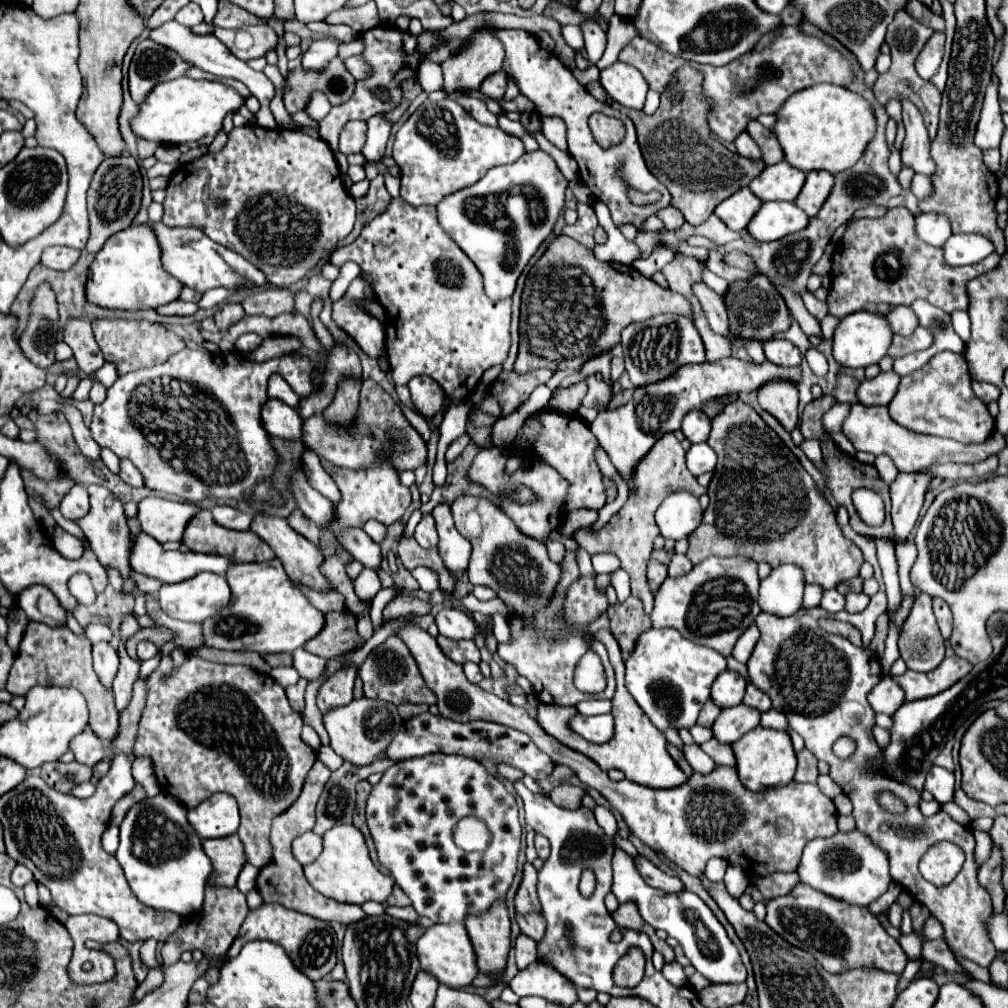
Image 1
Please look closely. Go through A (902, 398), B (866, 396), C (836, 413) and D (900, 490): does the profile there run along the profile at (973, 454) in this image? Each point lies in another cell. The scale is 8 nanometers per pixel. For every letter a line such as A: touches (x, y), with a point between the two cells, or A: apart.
A: touches (931, 434)
B: touches (871, 405)
C: touches (845, 418)
D: touches (910, 471)

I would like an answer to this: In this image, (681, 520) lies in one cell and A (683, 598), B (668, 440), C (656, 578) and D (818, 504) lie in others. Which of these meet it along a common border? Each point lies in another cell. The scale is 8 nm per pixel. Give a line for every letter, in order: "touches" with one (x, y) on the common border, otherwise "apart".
A: apart
B: touches (664, 499)
C: apart
D: touches (696, 527)

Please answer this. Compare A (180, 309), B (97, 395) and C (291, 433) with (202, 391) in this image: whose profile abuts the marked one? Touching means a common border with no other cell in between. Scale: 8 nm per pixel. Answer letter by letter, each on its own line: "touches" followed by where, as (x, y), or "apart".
A: apart
B: touches (104, 399)
C: touches (260, 417)

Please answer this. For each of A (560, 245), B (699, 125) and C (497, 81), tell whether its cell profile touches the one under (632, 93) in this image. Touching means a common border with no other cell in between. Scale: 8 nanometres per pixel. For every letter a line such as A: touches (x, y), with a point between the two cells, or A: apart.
A: apart
B: touches (626, 107)
C: apart

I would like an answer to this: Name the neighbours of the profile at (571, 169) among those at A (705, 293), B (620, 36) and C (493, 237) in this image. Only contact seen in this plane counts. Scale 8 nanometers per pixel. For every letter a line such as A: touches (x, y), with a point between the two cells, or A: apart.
A: apart
B: apart
C: touches (555, 163)

